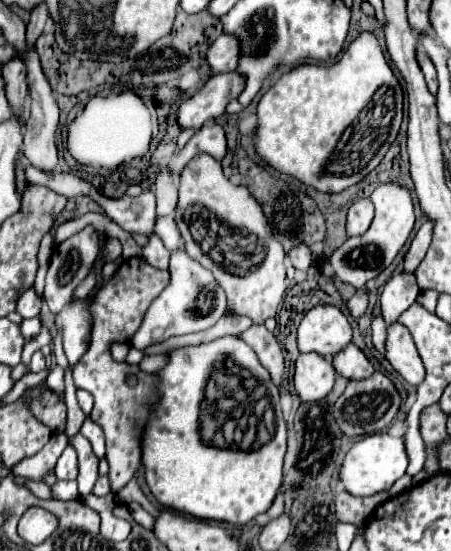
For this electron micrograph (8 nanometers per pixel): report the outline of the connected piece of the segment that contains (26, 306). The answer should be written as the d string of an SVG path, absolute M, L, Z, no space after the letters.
M28 290L28 292L24 292L24 294L20 296L16 310L18 310L24 318L36 318L36 316L40 314L40 308L42 308L40 298L38 298L32 290Z

